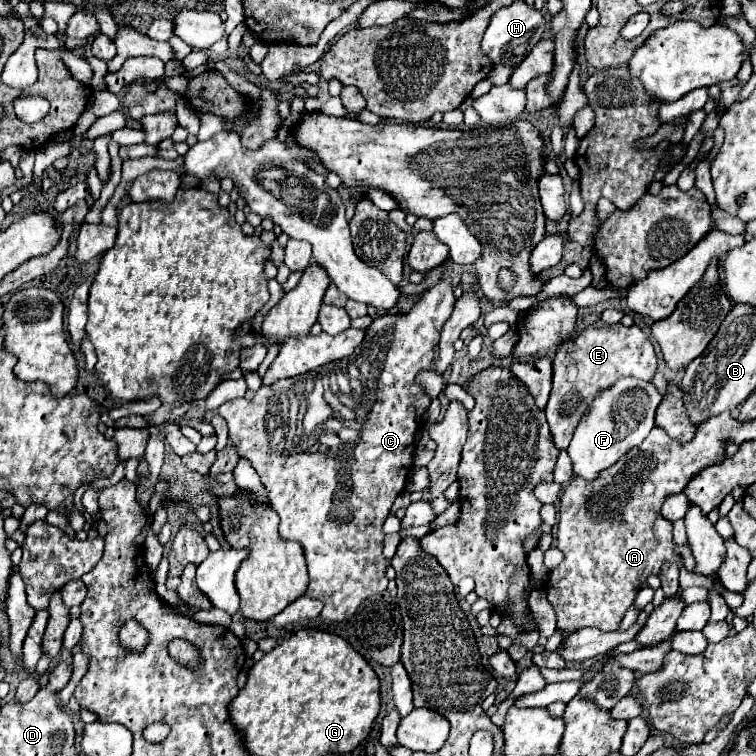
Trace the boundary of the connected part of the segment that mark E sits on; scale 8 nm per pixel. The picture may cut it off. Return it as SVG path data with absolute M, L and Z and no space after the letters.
M602 320L594 322L580 334L576 334L576 350L568 354L566 350L554 356L554 378L552 378L552 392L546 406L546 418L550 430L554 434L556 448L568 448L574 428L578 420L588 410L592 396L600 390L608 388L614 378L620 376L634 376L640 380L652 380L656 374L656 352L650 338L644 334L640 326L624 326L624 324L606 324Z

